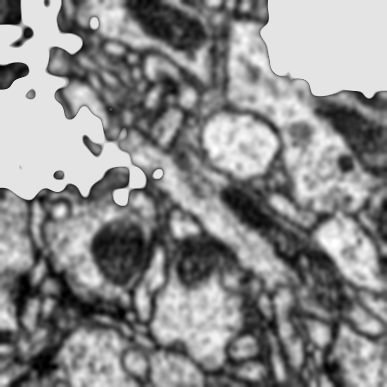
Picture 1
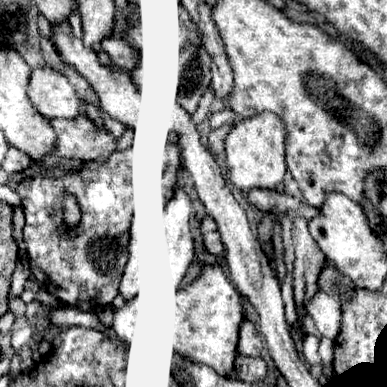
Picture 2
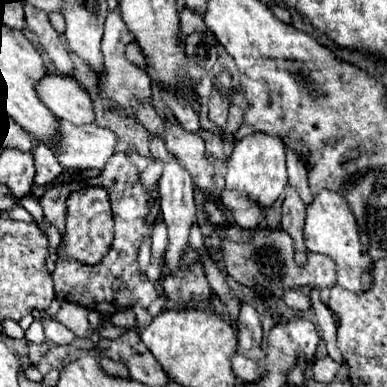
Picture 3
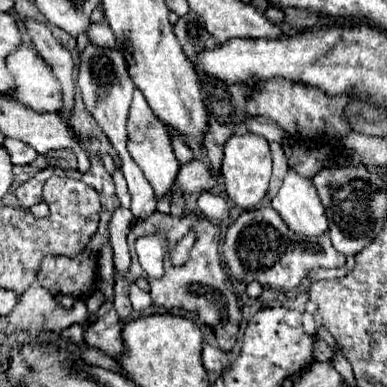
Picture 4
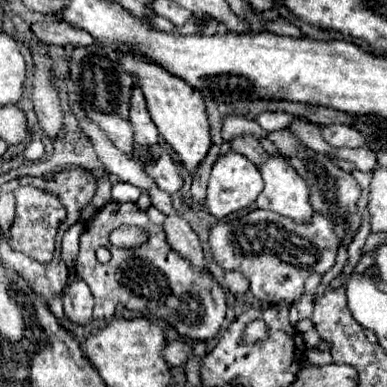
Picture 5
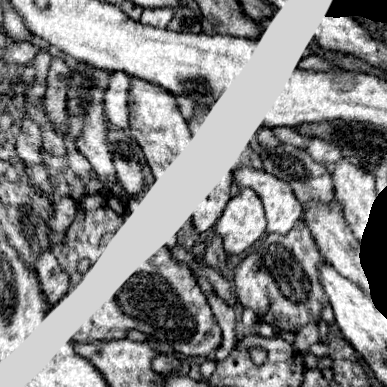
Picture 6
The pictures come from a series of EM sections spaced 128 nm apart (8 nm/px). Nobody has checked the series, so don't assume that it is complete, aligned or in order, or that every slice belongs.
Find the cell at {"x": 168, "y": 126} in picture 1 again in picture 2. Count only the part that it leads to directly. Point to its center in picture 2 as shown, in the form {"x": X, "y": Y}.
{"x": 84, "y": 267}

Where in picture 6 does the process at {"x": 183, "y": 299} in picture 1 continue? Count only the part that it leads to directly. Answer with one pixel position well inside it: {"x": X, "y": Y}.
{"x": 128, "y": 365}

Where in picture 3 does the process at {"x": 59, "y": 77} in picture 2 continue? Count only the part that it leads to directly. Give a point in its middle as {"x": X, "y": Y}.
{"x": 63, "y": 95}

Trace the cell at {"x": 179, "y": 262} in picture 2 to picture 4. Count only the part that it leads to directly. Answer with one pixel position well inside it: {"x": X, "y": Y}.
{"x": 148, "y": 141}

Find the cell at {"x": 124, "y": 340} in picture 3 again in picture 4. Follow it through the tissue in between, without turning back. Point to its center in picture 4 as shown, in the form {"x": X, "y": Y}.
{"x": 104, "y": 333}

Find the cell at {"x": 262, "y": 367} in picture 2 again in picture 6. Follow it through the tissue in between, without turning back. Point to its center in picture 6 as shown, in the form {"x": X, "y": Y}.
{"x": 163, "y": 365}

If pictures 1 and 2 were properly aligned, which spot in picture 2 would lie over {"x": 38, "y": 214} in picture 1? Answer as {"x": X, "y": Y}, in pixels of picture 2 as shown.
{"x": 25, "y": 214}

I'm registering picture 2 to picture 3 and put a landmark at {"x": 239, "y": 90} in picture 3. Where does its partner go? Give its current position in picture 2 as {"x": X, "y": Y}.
{"x": 235, "y": 82}

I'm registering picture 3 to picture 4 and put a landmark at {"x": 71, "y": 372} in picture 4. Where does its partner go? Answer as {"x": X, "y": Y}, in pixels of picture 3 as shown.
{"x": 93, "y": 373}

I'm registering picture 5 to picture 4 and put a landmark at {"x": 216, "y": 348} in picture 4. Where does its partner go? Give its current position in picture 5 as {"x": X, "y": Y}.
{"x": 194, "y": 346}

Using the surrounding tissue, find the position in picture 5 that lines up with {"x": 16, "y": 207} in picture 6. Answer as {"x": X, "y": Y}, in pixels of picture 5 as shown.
{"x": 24, "y": 215}

